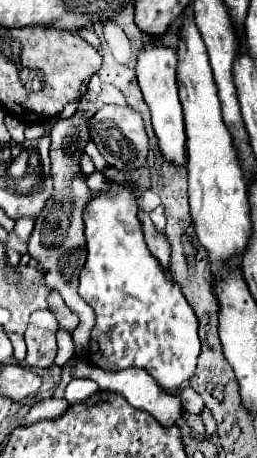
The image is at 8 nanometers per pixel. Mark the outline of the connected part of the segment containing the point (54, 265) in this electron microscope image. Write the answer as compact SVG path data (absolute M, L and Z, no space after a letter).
M75 112L73 116L59 120L51 130L51 178L53 178L53 194L47 200L45 208L35 218L35 228L29 238L29 254L39 260L39 270L51 290L57 290L67 306L79 316L79 326L73 330L73 340L77 348L77 356L85 356L89 332L95 324L93 308L77 294L79 272L83 270L87 248L85 248L85 224L83 212L91 202L91 190L85 184L85 174L81 172L79 158L89 144L89 118L83 118L83 112Z

